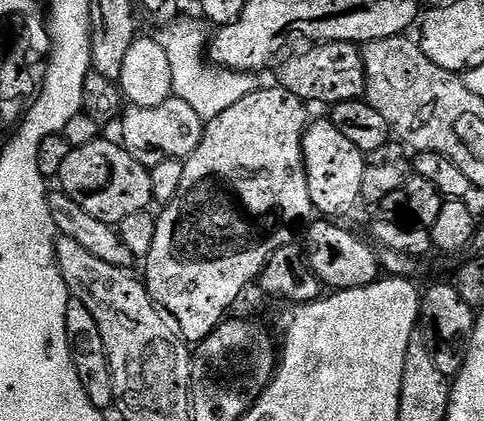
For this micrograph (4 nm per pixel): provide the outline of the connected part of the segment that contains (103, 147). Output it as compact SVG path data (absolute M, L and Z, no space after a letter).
M99 139L71 149L64 167L56 178L60 189L88 211L93 218L110 226L118 226L128 215L147 211L155 204L152 195L152 175L147 166L136 163L132 155L117 140Z

